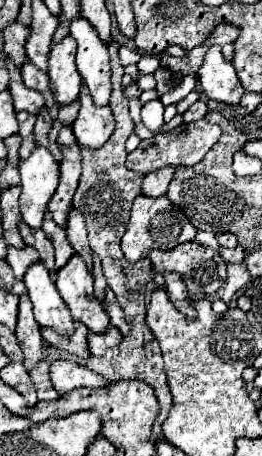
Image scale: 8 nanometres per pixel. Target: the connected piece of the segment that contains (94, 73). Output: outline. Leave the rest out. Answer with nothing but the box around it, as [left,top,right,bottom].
[71,18,111,106]

